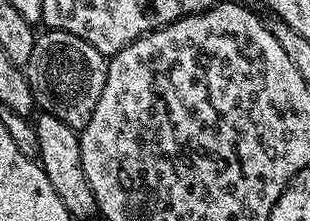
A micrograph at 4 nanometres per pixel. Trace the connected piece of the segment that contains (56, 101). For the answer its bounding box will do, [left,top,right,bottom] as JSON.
[24,29,107,131]

